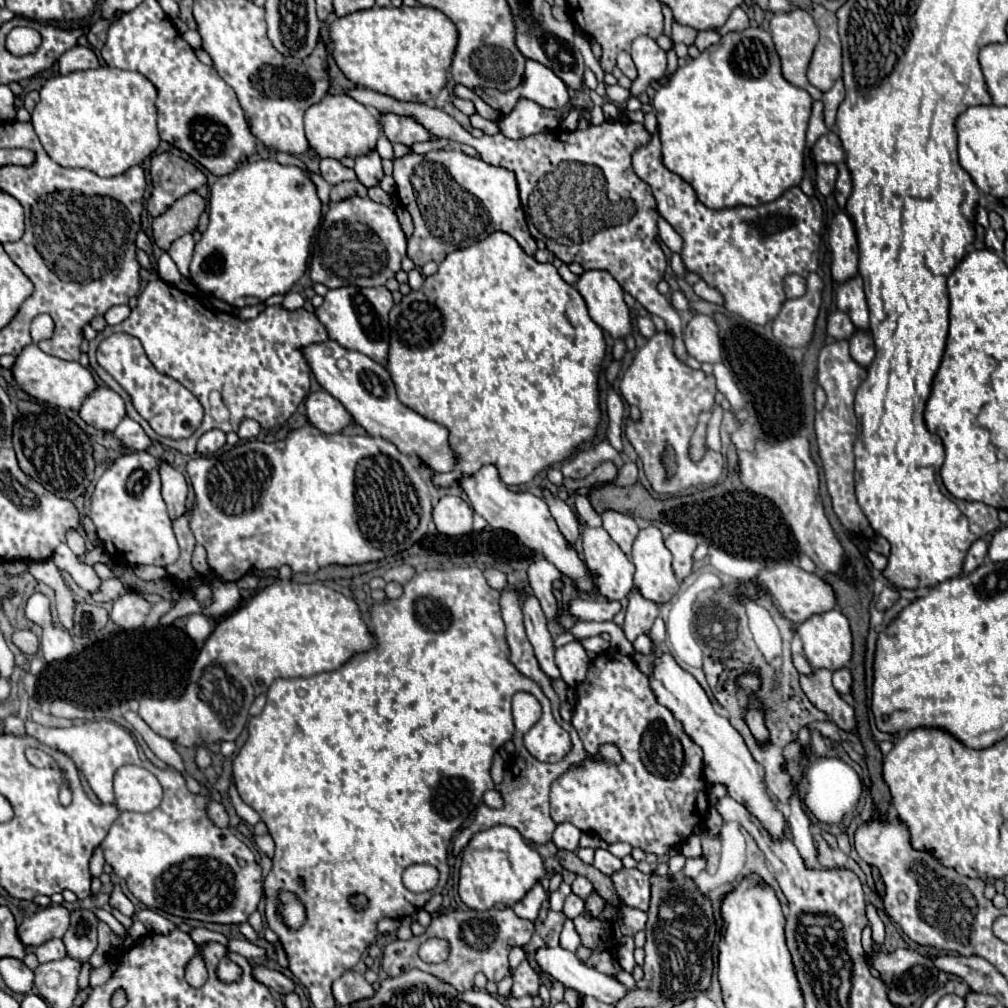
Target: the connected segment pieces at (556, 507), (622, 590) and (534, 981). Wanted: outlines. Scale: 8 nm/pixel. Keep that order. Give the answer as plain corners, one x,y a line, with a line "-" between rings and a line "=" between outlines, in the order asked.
543,490
543,498
547,500
549,510
551,510
551,514
553,514
553,518
557,522
561,534
565,536
567,544
571,548
575,548
577,538
579,538
579,524
577,524
577,518
575,518
573,510
563,500
559,500
555,494
551,494
549,490
=
585,528
581,532
581,544
583,544
583,560
587,564
587,570
591,576
595,576
595,588
603,598
627,598
633,588
633,572
635,566
631,560
623,554
617,542
611,540
611,536
603,528
=
523,960
519,968
513,972
513,996
515,998
521,998
525,994
535,996
537,992
539,992
539,976
531,968
531,964

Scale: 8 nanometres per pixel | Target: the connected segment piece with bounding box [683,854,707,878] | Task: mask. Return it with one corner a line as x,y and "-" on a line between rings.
701,854
701,856
697,856
697,858
689,858
689,860
687,860
687,864
685,864
685,868
683,868
683,872
685,872
687,876
695,878
695,876
705,868
705,864
707,864
707,860
705,860
705,856
703,856
703,854

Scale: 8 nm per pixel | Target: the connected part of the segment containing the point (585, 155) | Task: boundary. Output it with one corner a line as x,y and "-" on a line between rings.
353,88
349,92
357,102
379,112
393,112
419,122
429,134
469,144
487,164
515,172
523,210
535,240
543,242
565,264
579,262
585,270
609,270
619,286
641,302
649,314
665,320
675,338
675,354
685,360
681,336
681,318
671,302
659,294
657,284
663,280
667,258
657,242
657,202
647,182
631,168
631,154
649,144
651,134
639,122
605,120
587,130
567,132
563,128
511,140
503,134
473,138
441,108
419,102
401,102
375,90

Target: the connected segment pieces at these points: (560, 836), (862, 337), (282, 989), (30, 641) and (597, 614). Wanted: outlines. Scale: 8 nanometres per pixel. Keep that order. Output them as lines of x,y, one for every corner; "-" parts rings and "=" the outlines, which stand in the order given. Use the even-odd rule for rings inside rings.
563,822
563,824
557,824
555,834
553,834
553,842
561,850
575,852
579,848
579,836
581,836
581,830
579,828
575,828
569,822
=
859,330
859,332
855,332
855,334
849,338
849,342
851,342
851,358
853,358
859,366
867,368
867,366
873,362
873,358
875,358
875,346
873,346
871,334
=
253,966
253,978
279,994
293,992
293,980
279,970
271,970
267,966
=
19,630
17,634
11,636
11,640
13,640
13,644
17,644
17,648
19,648
21,652
31,654
31,656
37,654
37,638
35,638
31,632
=
573,600
569,604
569,612
573,616
577,616
579,620
595,620
595,622
603,622
603,620
613,620
613,616
621,610
621,602
619,600

